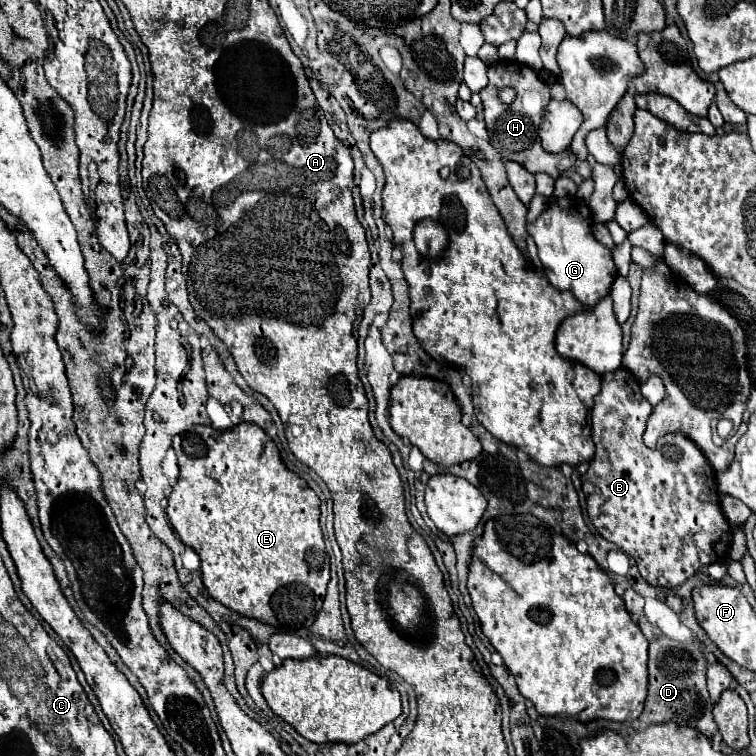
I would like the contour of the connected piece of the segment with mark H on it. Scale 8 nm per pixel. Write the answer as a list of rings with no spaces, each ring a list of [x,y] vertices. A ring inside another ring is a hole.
[[[494,63],[488,67],[488,79],[490,79],[488,87],[480,93],[482,105],[484,105],[486,129],[488,129],[492,147],[504,157],[504,161],[516,161],[522,167],[526,167],[530,173],[548,173],[554,179],[560,177],[570,167],[574,167],[576,155],[570,149],[552,155],[552,153],[546,153],[540,145],[538,125],[550,101],[550,91],[548,91],[548,85],[544,85],[538,79],[536,71],[520,63]],[[506,85],[518,91],[518,99],[510,107],[504,107],[504,103],[498,103],[498,89]]]

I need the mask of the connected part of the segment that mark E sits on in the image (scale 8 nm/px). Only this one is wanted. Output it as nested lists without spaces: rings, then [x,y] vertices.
[[[238,423],[228,431],[216,431],[216,429],[208,427],[208,425],[196,425],[192,429],[176,435],[174,441],[172,441],[172,447],[174,447],[176,457],[178,457],[180,477],[178,477],[178,483],[174,485],[174,489],[172,489],[170,497],[168,497],[166,511],[168,511],[172,527],[178,531],[182,541],[200,555],[202,581],[204,581],[204,587],[208,589],[208,593],[216,601],[220,601],[222,605],[230,607],[232,611],[236,611],[236,613],[240,613],[244,617],[252,617],[252,619],[258,619],[262,623],[268,623],[274,629],[284,631],[284,633],[294,633],[294,631],[298,631],[302,627],[304,629],[312,627],[314,619],[318,617],[318,611],[322,609],[322,601],[324,601],[324,595],[326,595],[326,585],[330,581],[330,565],[328,565],[328,559],[326,559],[322,529],[320,529],[320,523],[318,523],[318,519],[320,519],[320,499],[318,499],[318,495],[308,487],[308,483],[304,479],[300,479],[298,475],[294,475],[292,471],[288,471],[284,467],[274,441],[260,427],[254,427],[250,423]]]

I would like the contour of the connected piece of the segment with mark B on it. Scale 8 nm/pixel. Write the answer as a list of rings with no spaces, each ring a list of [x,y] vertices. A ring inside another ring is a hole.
[[[620,367],[612,373],[606,373],[602,375],[602,389],[600,393],[594,397],[594,407],[592,407],[592,439],[594,439],[594,445],[596,445],[596,455],[594,459],[590,461],[588,465],[588,471],[582,475],[582,491],[586,495],[586,511],[588,511],[588,517],[592,519],[594,527],[600,531],[600,535],[610,541],[610,543],[616,543],[624,553],[632,555],[638,569],[640,569],[640,575],[654,587],[678,587],[682,585],[684,581],[688,581],[700,567],[706,567],[710,563],[716,563],[720,561],[722,557],[726,557],[726,551],[728,551],[728,545],[732,541],[732,529],[720,509],[720,501],[718,501],[718,493],[714,491],[714,469],[710,467],[708,459],[704,459],[702,451],[696,447],[694,441],[690,441],[688,437],[684,437],[682,433],[668,433],[664,437],[658,439],[658,445],[656,449],[648,449],[644,443],[642,443],[642,433],[646,429],[646,421],[648,417],[652,415],[652,405],[646,403],[644,395],[640,393],[640,381],[634,377],[632,371]]]

